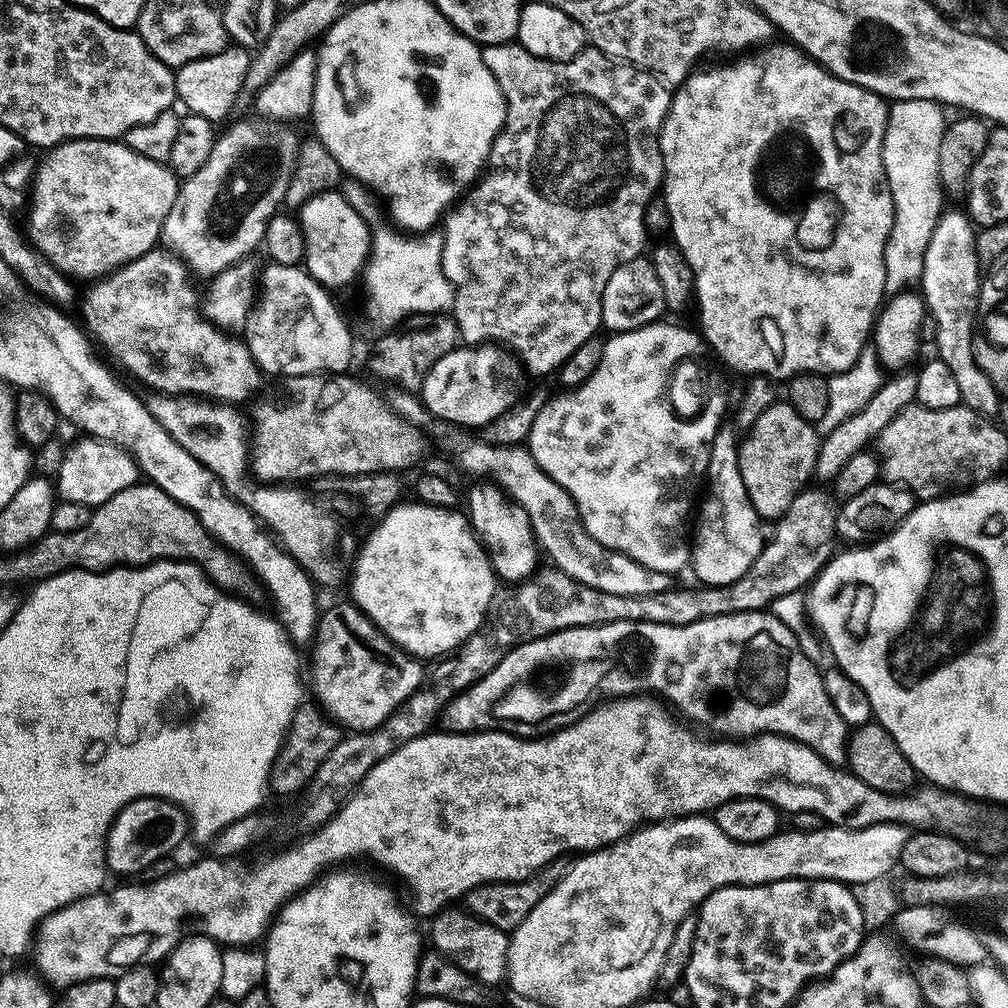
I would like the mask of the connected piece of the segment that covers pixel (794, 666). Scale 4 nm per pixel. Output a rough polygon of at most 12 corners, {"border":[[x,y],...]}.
{"border":[[771,611],[606,624],[601,702],[655,693],[831,764],[850,725]]}

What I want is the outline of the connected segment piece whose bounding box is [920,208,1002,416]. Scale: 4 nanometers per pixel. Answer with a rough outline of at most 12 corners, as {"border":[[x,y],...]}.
{"border":[[941,213],[920,290],[961,403],[1002,398],[977,364],[982,279],[971,219]]}

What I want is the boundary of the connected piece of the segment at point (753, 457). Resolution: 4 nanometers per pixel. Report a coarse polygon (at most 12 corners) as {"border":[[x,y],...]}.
{"border":[[786,402],[743,433],[738,470],[776,522],[813,479],[820,442]]}

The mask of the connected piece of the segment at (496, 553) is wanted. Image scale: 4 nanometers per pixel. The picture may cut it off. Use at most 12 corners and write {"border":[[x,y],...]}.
{"border":[[476,482],[466,515],[501,581],[537,571],[528,512]]}

